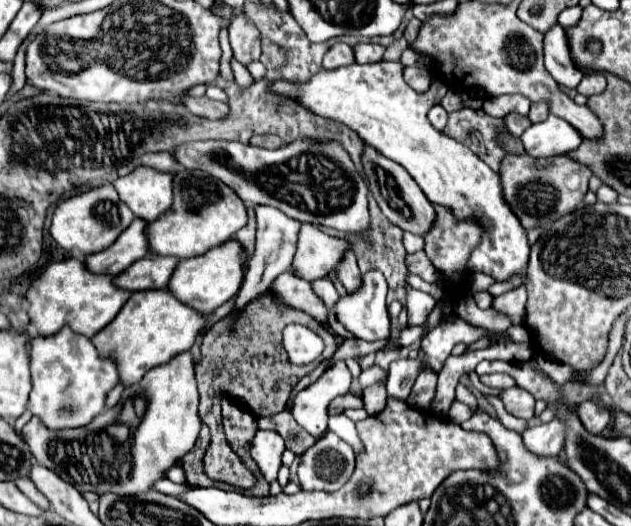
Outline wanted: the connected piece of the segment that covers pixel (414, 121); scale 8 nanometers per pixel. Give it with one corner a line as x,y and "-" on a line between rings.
386,60
376,64
350,64
336,70
320,70
306,82
274,80
270,84
270,92
300,102
312,114
340,122
360,134
368,146
404,166
426,198
448,208
454,218
466,220
470,216
478,216
484,228
480,244
472,250
466,270
452,274
452,280
460,280
464,274
474,272
488,274
496,282
506,282
512,276
526,280
530,244
524,226
504,200
500,176
476,158
470,148
438,132
426,118
428,110
442,100
448,86
434,80
426,92
418,94
406,86
402,70
402,62

